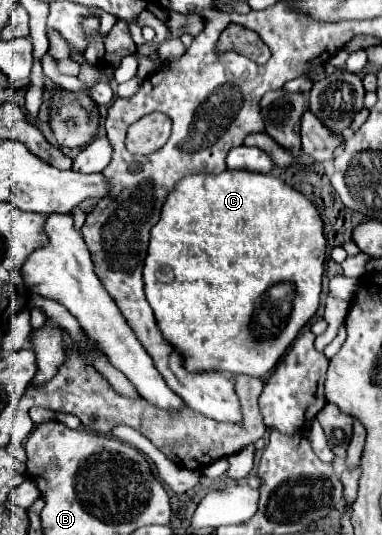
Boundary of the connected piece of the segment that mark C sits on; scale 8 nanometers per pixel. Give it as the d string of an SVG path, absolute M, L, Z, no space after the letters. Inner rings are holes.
M225 169L223 173L195 173L195 175L187 175L183 177L175 189L171 191L171 195L167 195L163 209L161 209L161 217L159 223L151 229L151 239L149 239L149 249L147 249L147 257L145 257L145 267L143 267L143 281L145 281L145 295L147 301L155 313L155 319L159 323L159 329L163 333L163 337L167 341L171 341L171 345L175 345L183 357L185 357L185 365L187 369L215 369L215 371L229 371L229 373L245 373L251 377L267 377L269 371L273 371L273 367L277 365L277 361L281 359L281 355L285 353L285 349L291 345L291 341L295 339L295 335L301 331L301 327L317 313L319 307L319 295L321 295L321 277L323 277L323 265L327 258L326 254L327 240L323 235L323 221L321 215L317 211L317 207L297 189L289 187L287 183L279 181L273 175L263 175L263 173L251 173L251 171L229 171ZM281 281L289 281L295 289L293 295L293 303L291 303L291 313L285 315L285 319L281 321L281 331L277 331L275 337L269 339L259 339L253 329L251 323L255 319L255 309L257 309L257 299L271 289L273 285L281 283Z

